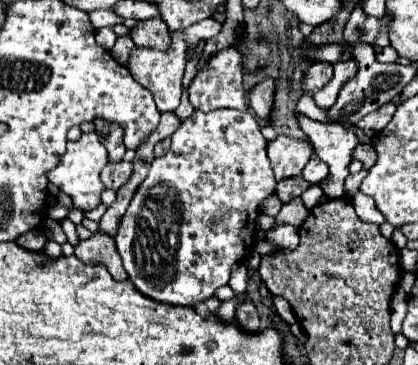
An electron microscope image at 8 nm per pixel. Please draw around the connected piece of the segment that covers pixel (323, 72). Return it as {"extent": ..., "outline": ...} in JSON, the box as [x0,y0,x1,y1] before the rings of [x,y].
{"extent":[301,62,333,94],"outline":[[[313,62],[303,72],[301,90],[303,90],[303,94],[313,94],[313,92],[321,90],[331,78],[333,78],[333,64],[331,62]]]}

